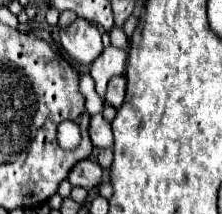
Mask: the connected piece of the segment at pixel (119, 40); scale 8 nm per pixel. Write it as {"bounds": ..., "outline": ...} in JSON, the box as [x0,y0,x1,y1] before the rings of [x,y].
{"bounds":[111,27,129,51],"outline":[[[113,27],[113,29],[111,29],[111,45],[113,45],[113,47],[119,47],[119,49],[123,49],[123,51],[127,51],[127,43],[129,43],[129,39],[125,37],[123,29]]]}

